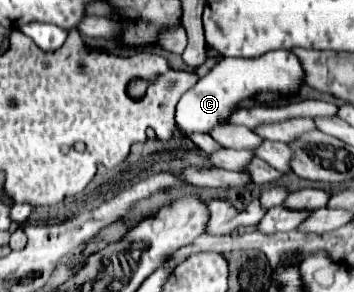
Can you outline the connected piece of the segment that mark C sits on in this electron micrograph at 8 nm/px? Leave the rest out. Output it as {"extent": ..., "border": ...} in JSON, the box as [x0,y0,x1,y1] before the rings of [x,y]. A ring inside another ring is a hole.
{"extent":[176,49,304,133],"border":[[[286,49],[264,53],[264,57],[224,57],[196,87],[188,89],[176,107],[176,125],[182,133],[210,133],[216,125],[226,125],[228,117],[238,109],[242,101],[252,99],[256,93],[280,93],[296,95],[304,85],[304,69],[300,59]]]}

